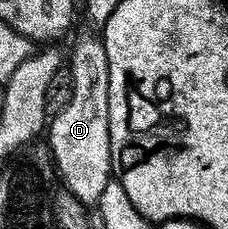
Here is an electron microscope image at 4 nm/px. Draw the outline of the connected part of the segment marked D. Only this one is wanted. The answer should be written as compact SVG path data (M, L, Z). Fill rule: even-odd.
M78 36L72 52L66 55L66 66L70 69L70 77L74 77L74 93L70 96L70 105L66 105L62 113L51 116L46 127L46 142L52 151L59 182L67 191L74 193L78 201L85 205L96 205L102 197L102 189L106 189L114 175L110 157L110 61L106 61L106 49L101 36Z

